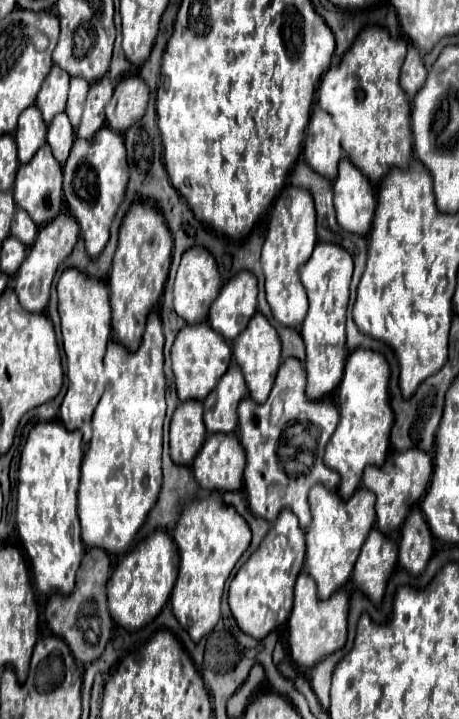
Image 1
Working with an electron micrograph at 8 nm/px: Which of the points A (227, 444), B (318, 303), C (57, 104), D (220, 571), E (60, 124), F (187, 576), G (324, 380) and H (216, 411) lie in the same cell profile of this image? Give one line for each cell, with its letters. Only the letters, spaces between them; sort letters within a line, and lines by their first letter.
A
B G
C
D F
E
H

